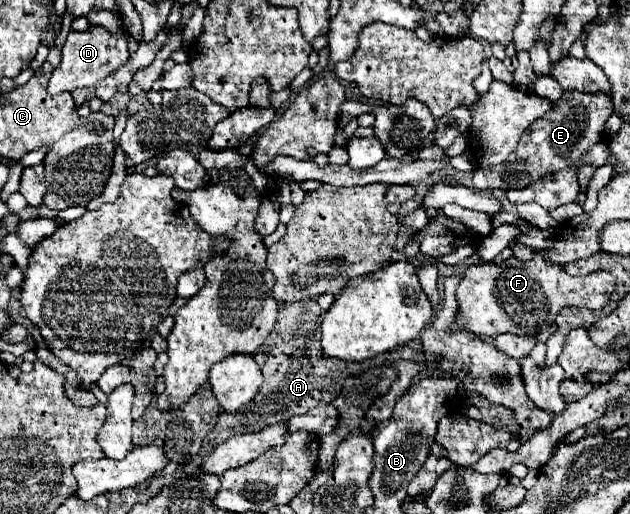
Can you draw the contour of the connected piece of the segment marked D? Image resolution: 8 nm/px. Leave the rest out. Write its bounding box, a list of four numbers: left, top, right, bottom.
[47,25,129,95]

